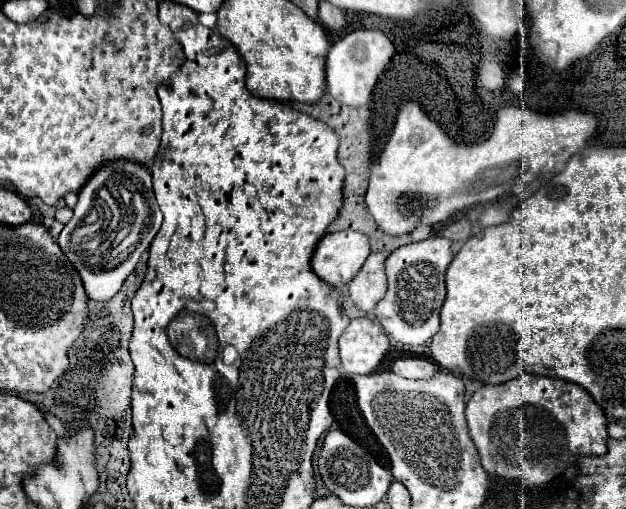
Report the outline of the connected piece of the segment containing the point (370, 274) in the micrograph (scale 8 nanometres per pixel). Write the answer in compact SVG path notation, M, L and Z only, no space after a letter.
M385 251L371 253L371 257L365 261L365 265L359 269L359 273L349 283L349 297L365 313L371 313L377 301L387 291L387 277L385 277L387 255L389 253Z

